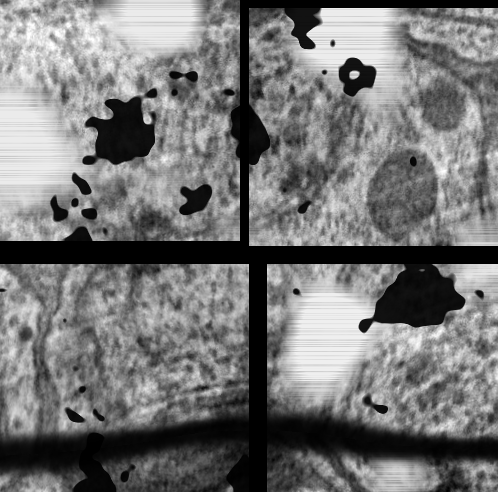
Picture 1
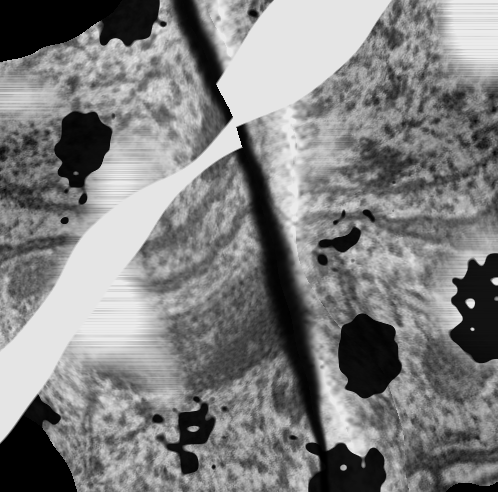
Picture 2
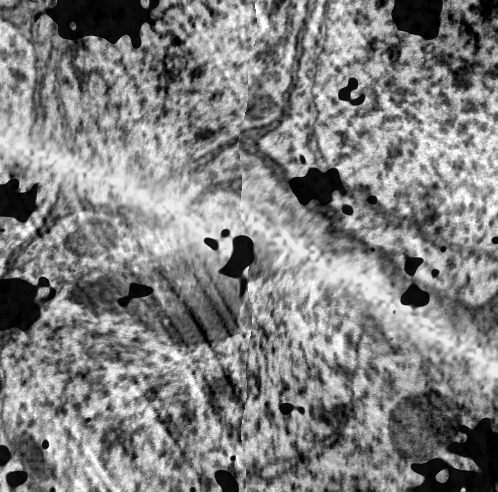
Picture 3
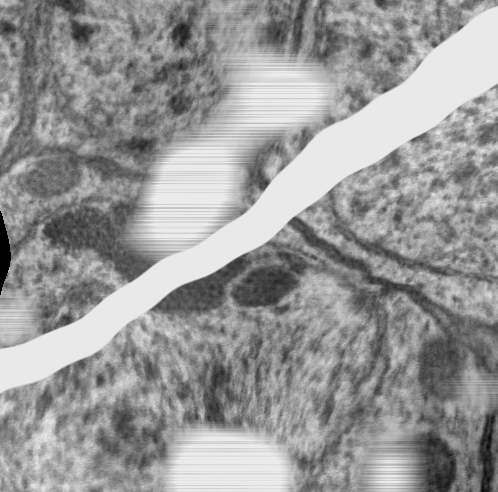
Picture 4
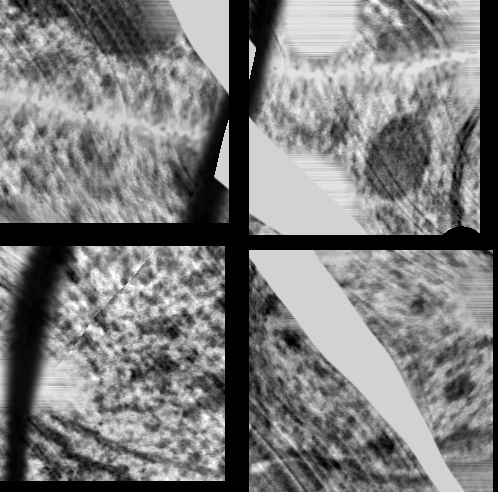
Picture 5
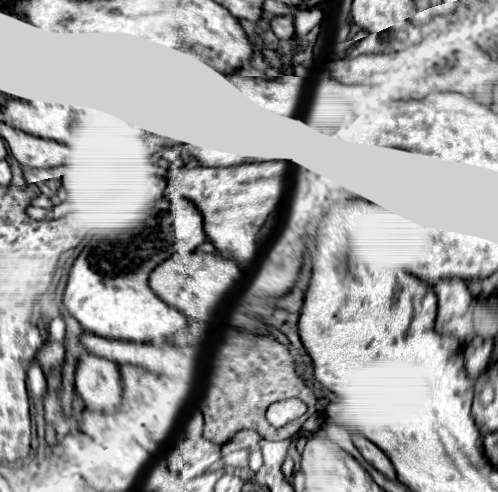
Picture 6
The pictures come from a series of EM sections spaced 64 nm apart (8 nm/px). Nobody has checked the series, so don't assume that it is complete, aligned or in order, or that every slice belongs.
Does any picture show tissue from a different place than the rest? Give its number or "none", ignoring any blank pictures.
6

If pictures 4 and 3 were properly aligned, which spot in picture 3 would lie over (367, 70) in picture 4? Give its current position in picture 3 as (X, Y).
(369, 71)

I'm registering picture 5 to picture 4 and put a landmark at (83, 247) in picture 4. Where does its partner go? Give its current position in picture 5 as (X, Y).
(53, 16)

